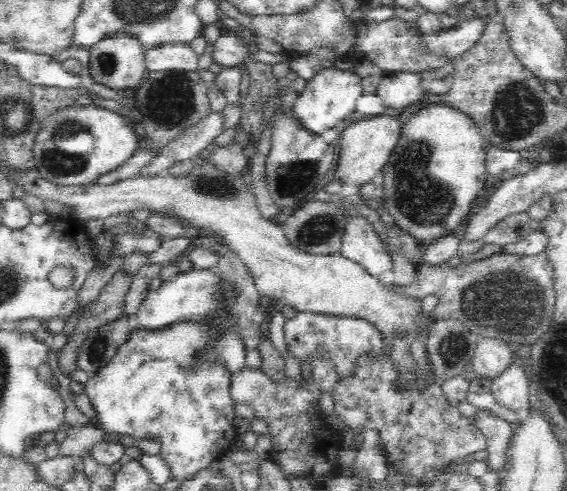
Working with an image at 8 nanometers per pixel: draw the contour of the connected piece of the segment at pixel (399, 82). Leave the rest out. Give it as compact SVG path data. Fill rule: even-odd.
M408 72L386 75L380 82L376 94L385 109L396 109L396 111L417 105L416 101L426 97L419 74Z

